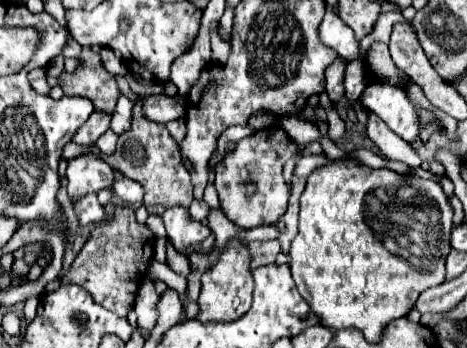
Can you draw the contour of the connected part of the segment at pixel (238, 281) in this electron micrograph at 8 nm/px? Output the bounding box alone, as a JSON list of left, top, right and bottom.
[196,240,252,324]

